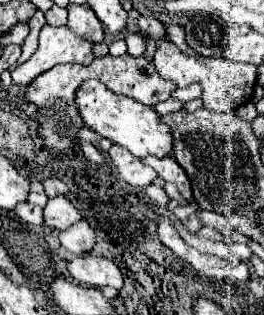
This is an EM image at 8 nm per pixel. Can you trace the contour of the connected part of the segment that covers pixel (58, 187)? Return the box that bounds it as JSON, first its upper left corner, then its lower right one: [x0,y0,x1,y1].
[42,178,68,196]

